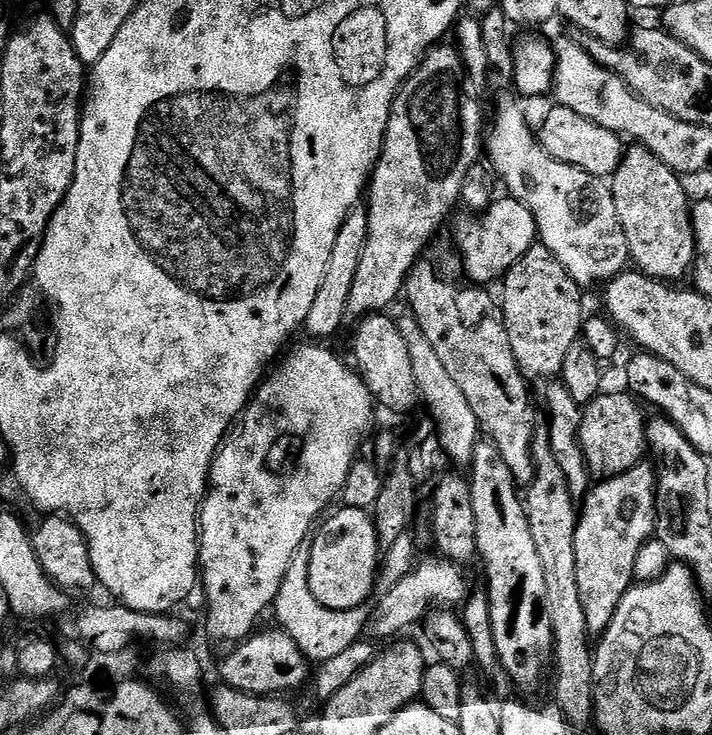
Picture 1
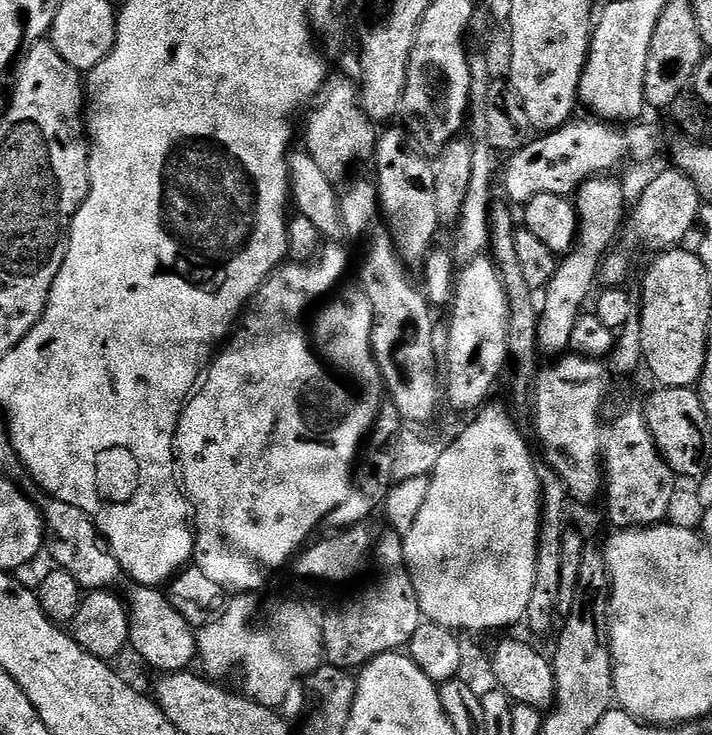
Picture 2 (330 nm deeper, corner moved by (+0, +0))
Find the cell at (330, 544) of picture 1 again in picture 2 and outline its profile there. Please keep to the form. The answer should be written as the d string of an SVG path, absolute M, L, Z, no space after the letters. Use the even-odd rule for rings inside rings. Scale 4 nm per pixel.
M391 530L385 532L385 536L381 535L374 545L374 556L384 567L384 577L365 592L358 593L353 600L346 601L341 608L326 613L324 620L322 616L324 654L333 668L359 670L376 656L403 649L410 638L414 638L414 630L418 630L422 622L418 594L404 567L402 536Z

